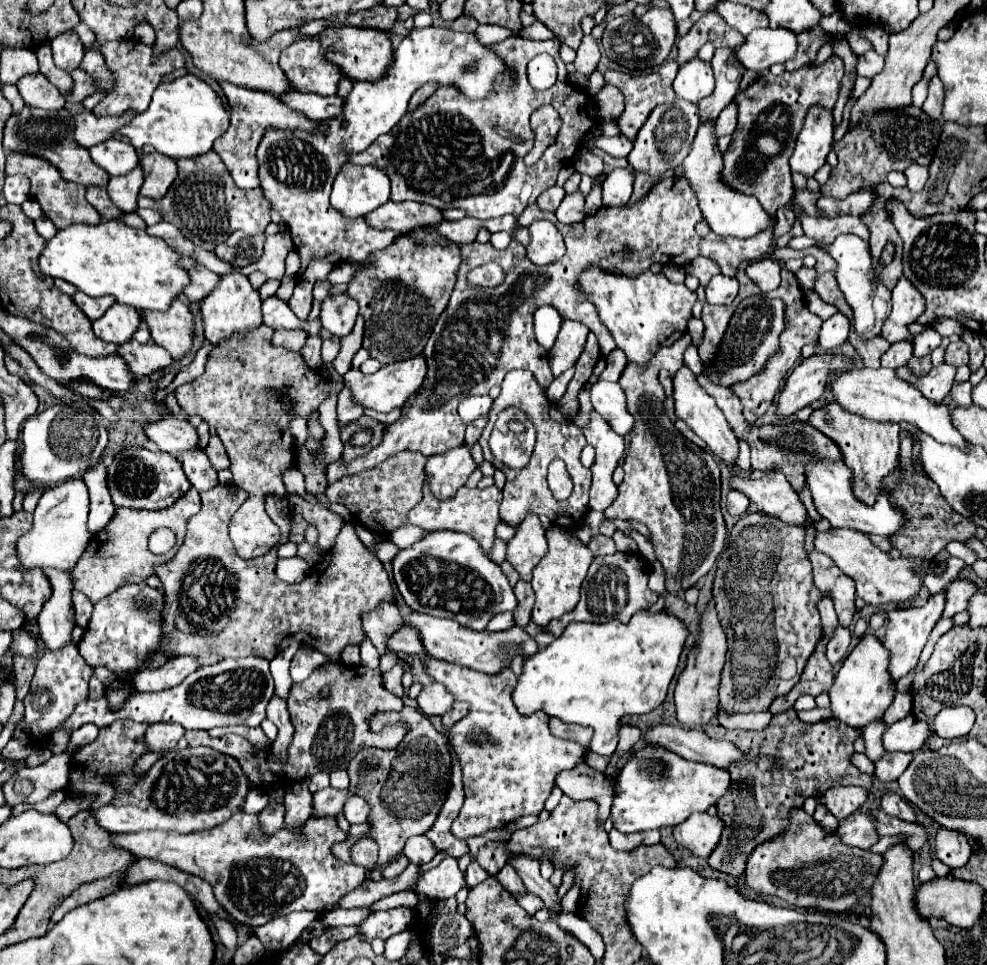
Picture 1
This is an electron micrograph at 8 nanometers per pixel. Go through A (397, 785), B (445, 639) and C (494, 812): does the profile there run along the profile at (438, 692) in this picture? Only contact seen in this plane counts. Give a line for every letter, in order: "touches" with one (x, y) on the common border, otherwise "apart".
A: touches (422, 713)
B: apart
C: touches (446, 689)

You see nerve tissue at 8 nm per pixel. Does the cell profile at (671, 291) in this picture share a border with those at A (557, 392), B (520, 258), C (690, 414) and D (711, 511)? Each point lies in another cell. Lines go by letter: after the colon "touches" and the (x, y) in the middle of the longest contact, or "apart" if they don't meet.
A: apart
B: touches (592, 303)
C: apart
D: touches (656, 351)

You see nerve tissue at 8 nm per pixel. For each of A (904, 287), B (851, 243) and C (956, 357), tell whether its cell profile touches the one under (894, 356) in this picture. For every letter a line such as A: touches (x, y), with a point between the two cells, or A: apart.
A: touches (902, 341)
B: apart
C: apart

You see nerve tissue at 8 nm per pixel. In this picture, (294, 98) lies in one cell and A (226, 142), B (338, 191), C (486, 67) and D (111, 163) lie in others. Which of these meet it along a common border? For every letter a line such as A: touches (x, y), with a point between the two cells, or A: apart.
A: touches (297, 110)
B: apart
C: touches (334, 115)
D: apart

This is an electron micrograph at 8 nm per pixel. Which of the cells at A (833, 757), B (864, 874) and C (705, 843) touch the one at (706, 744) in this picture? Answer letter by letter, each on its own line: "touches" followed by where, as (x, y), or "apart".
A: touches (727, 741)
B: apart
C: apart

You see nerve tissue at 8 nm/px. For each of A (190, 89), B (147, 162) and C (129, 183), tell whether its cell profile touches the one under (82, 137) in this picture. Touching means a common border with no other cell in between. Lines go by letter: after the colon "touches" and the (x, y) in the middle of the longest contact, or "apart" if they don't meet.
A: touches (124, 125)
B: apart
C: apart

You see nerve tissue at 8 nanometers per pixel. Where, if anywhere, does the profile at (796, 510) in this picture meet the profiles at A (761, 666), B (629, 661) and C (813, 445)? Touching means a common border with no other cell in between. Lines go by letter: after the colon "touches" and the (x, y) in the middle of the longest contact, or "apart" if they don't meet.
A: touches (782, 520)
B: apart
C: touches (786, 477)

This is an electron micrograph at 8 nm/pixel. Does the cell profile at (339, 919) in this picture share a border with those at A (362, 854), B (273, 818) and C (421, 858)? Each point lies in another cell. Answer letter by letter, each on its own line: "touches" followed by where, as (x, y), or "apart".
A: apart
B: apart
C: apart

